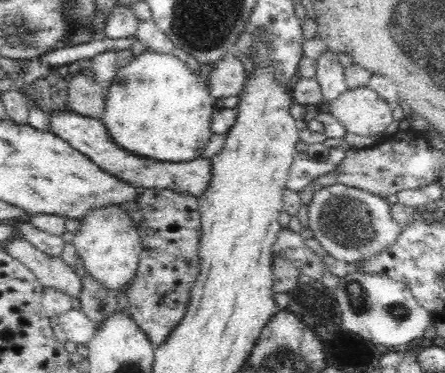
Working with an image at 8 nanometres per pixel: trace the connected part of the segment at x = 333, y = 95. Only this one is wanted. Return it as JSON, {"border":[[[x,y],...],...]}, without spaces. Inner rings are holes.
{"border":[[[329,50],[322,54],[317,61],[317,74],[314,78],[321,85],[321,91],[323,92],[322,104],[326,104],[319,105],[319,108],[327,110],[331,102],[348,90],[344,78],[345,67],[340,64],[338,54]]]}

